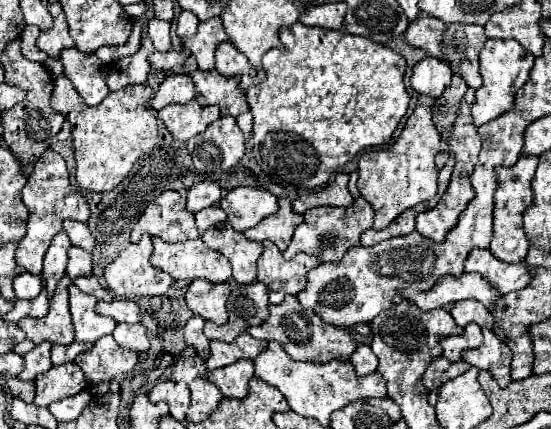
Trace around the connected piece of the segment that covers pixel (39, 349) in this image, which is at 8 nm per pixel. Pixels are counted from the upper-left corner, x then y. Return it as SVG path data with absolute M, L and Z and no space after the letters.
M42 342L38 346L34 346L34 350L24 354L26 360L26 368L22 374L18 374L20 380L34 380L38 374L48 372L52 368L50 364L50 342Z

